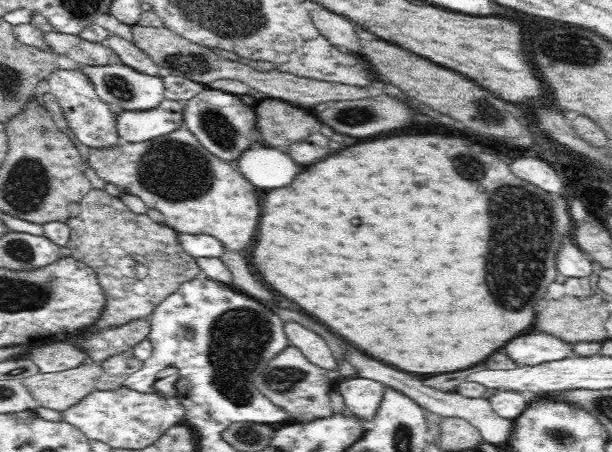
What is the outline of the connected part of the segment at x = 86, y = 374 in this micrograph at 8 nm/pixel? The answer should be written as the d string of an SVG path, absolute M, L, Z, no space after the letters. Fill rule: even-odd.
M82 362L80 366L56 373L38 373L22 382L38 406L62 412L97 390L101 366Z

